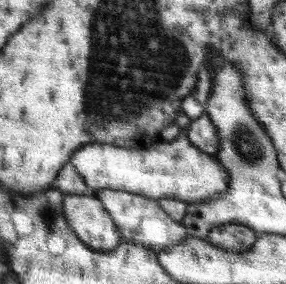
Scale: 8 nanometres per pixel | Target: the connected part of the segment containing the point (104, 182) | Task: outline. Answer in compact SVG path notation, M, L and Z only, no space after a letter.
M184 134L172 140L170 143L162 143L147 147L146 149L128 149L113 145L95 143L85 145L71 155L70 163L75 166L92 192L99 192L100 189L125 190L129 193L144 195L149 199L168 198L182 200L185 203L206 202L210 198L216 198L218 194L226 192L230 188L231 174L228 173L227 166L224 166L215 155L200 151L198 147L191 143Z

